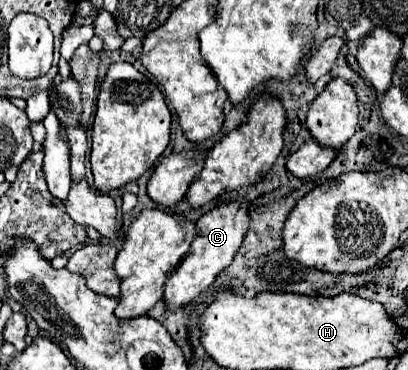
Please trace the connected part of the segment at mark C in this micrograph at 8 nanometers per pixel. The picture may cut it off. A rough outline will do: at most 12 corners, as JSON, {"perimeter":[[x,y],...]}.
{"perimeter":[[247,205],[197,221],[197,237],[167,277],[169,311],[193,303],[239,251]]}

